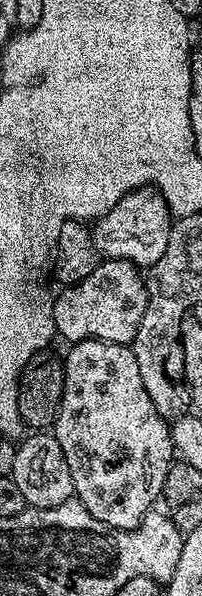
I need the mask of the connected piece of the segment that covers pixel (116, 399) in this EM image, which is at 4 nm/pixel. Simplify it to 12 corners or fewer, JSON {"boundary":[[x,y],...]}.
{"boundary":[[72,342],[51,432],[76,500],[137,529],[175,457],[130,346]]}

